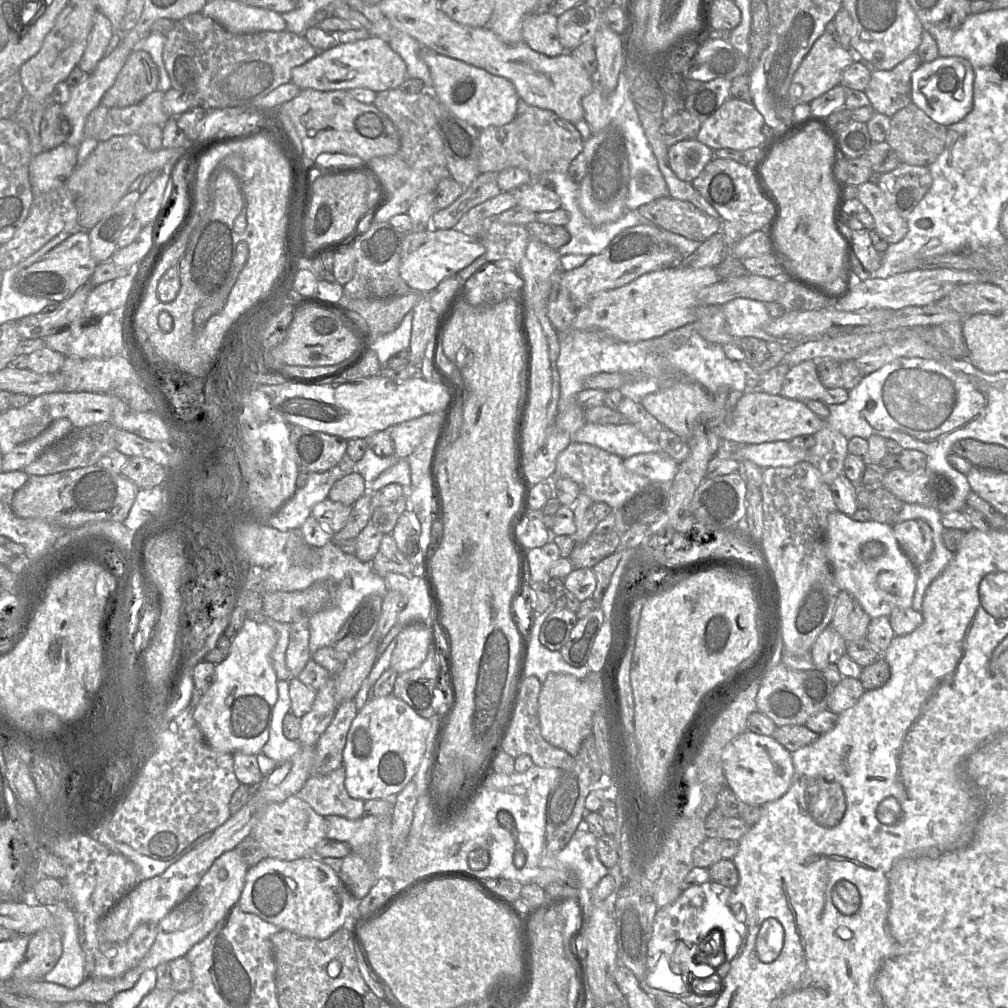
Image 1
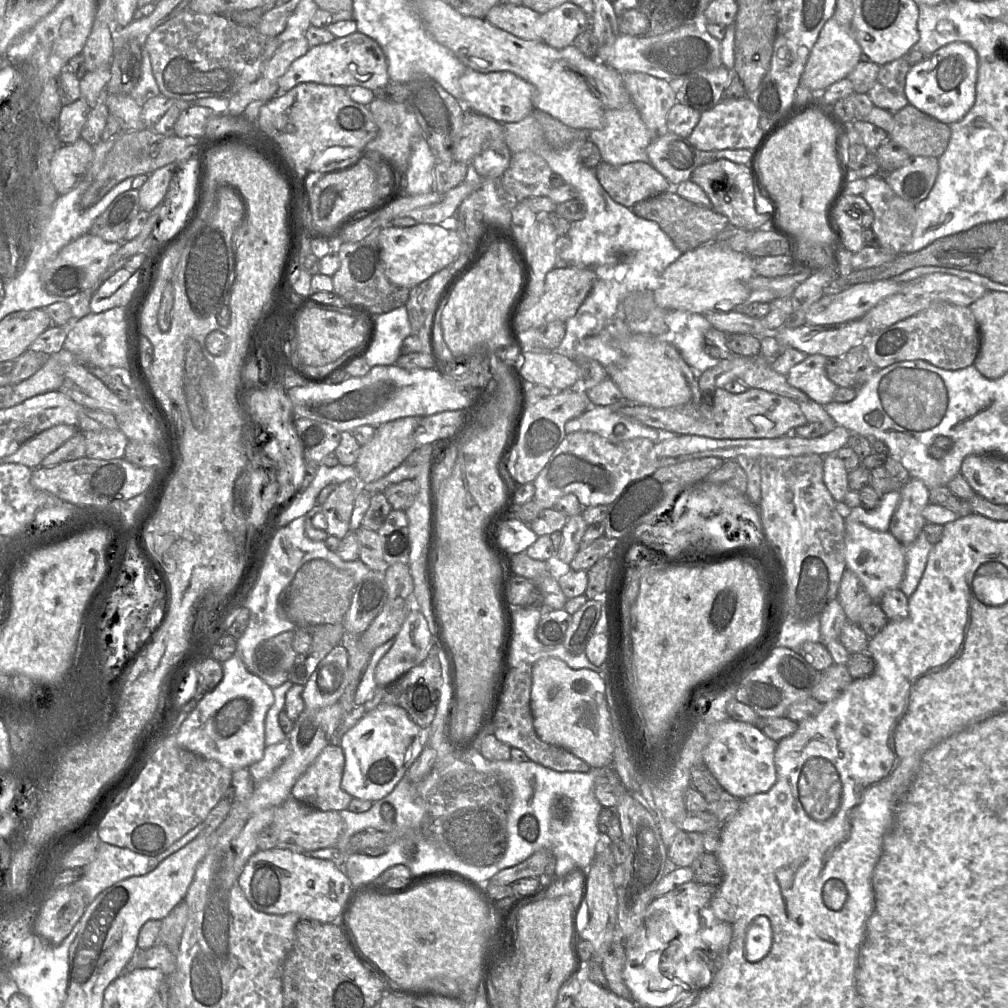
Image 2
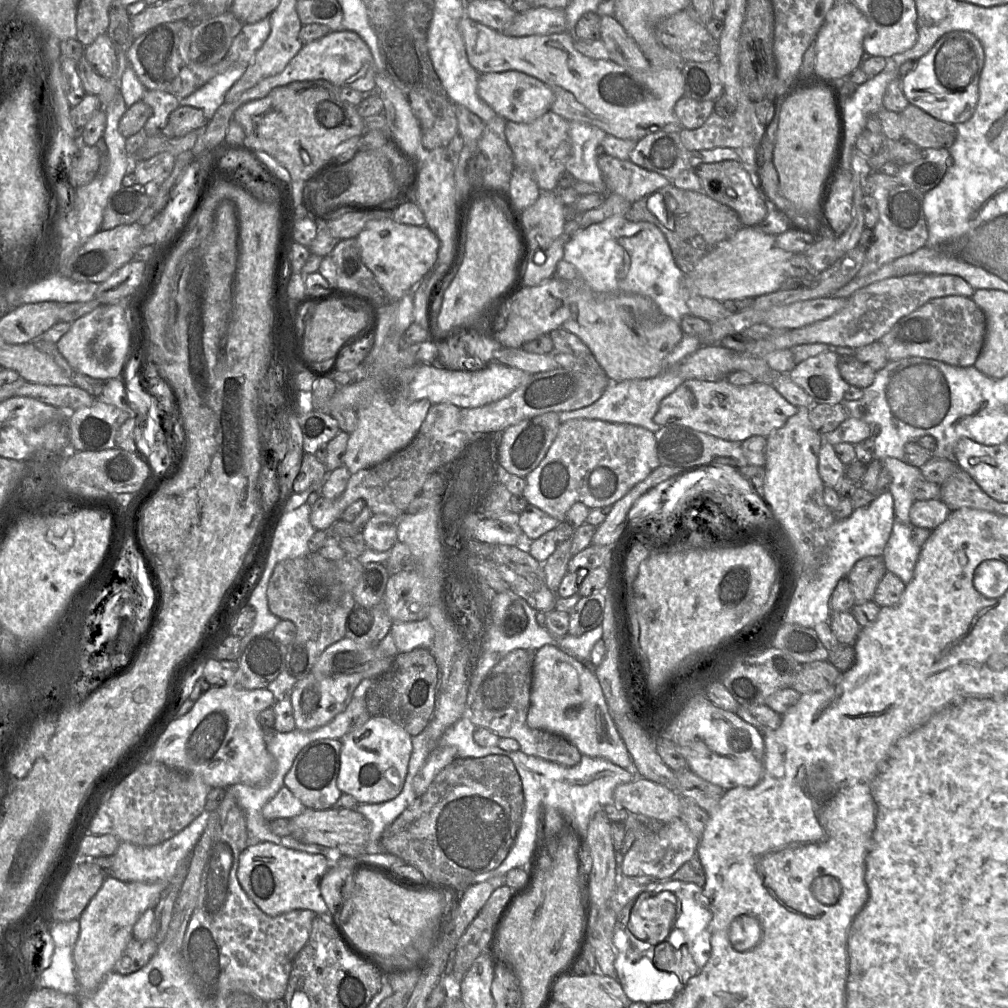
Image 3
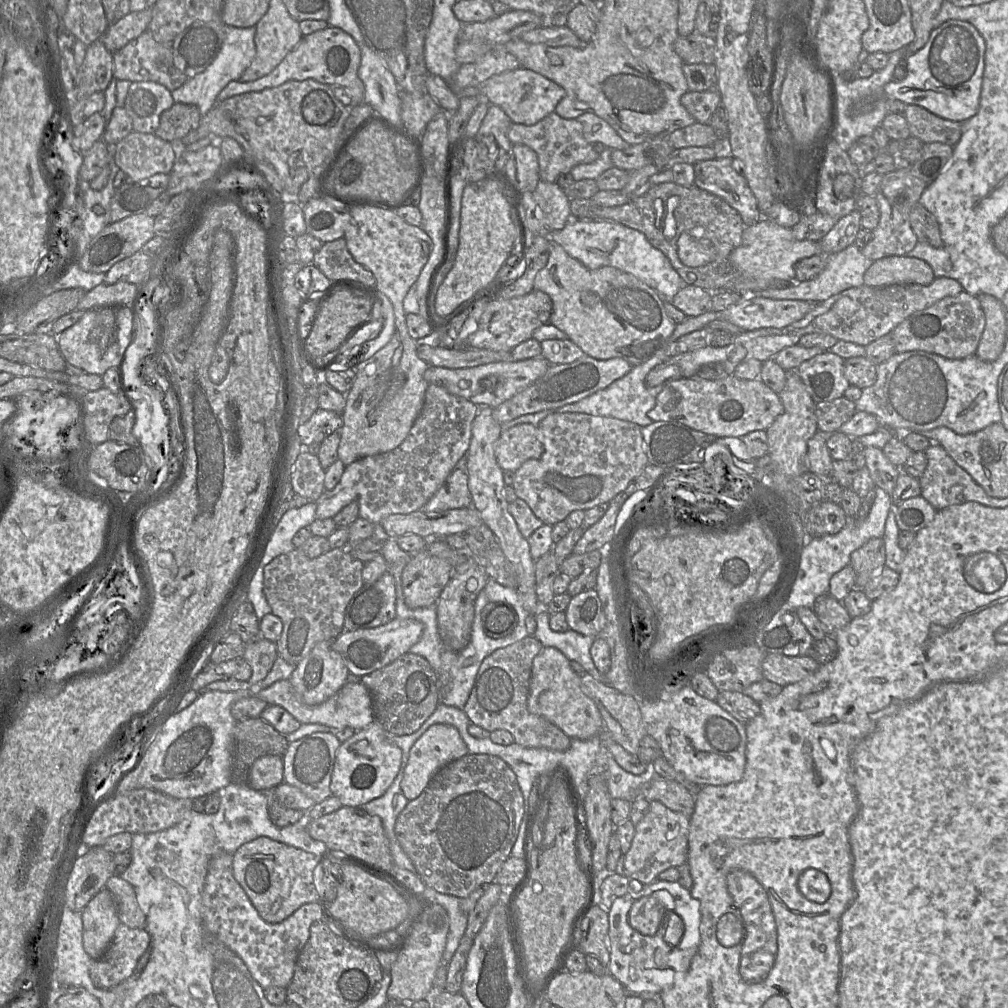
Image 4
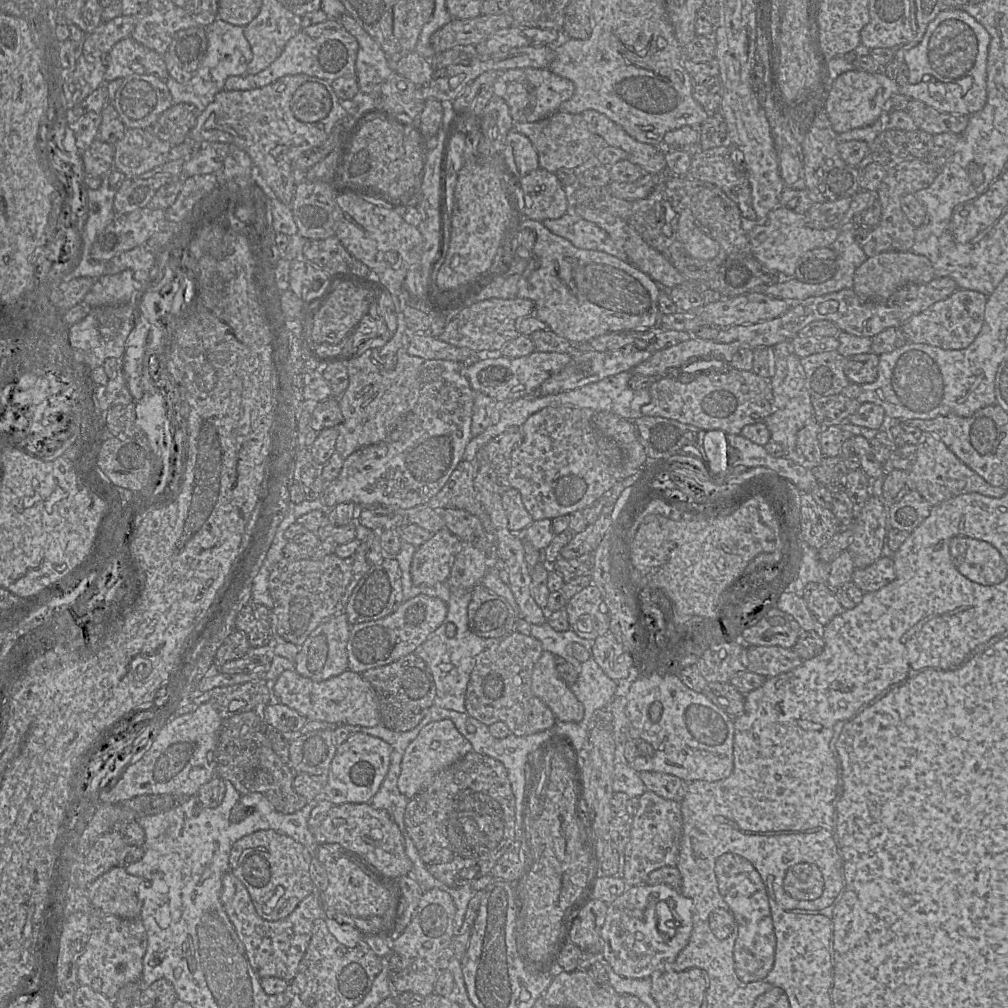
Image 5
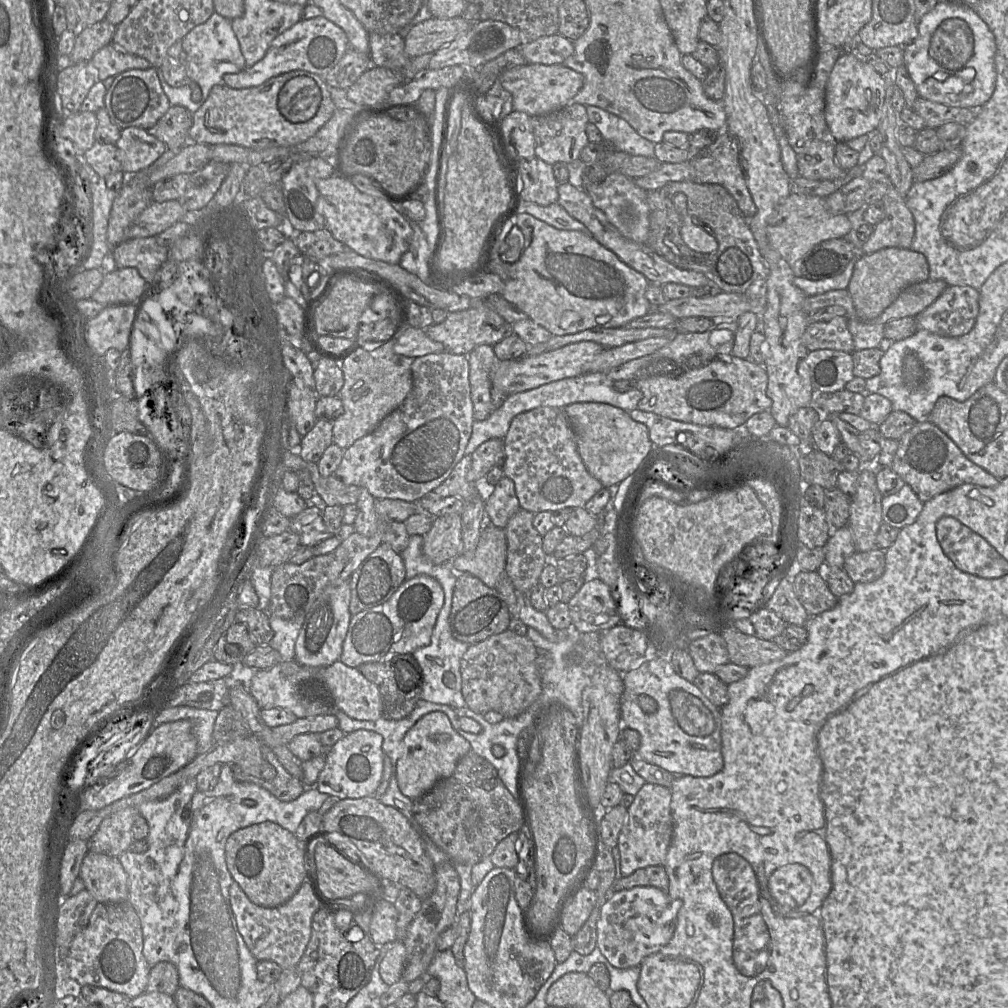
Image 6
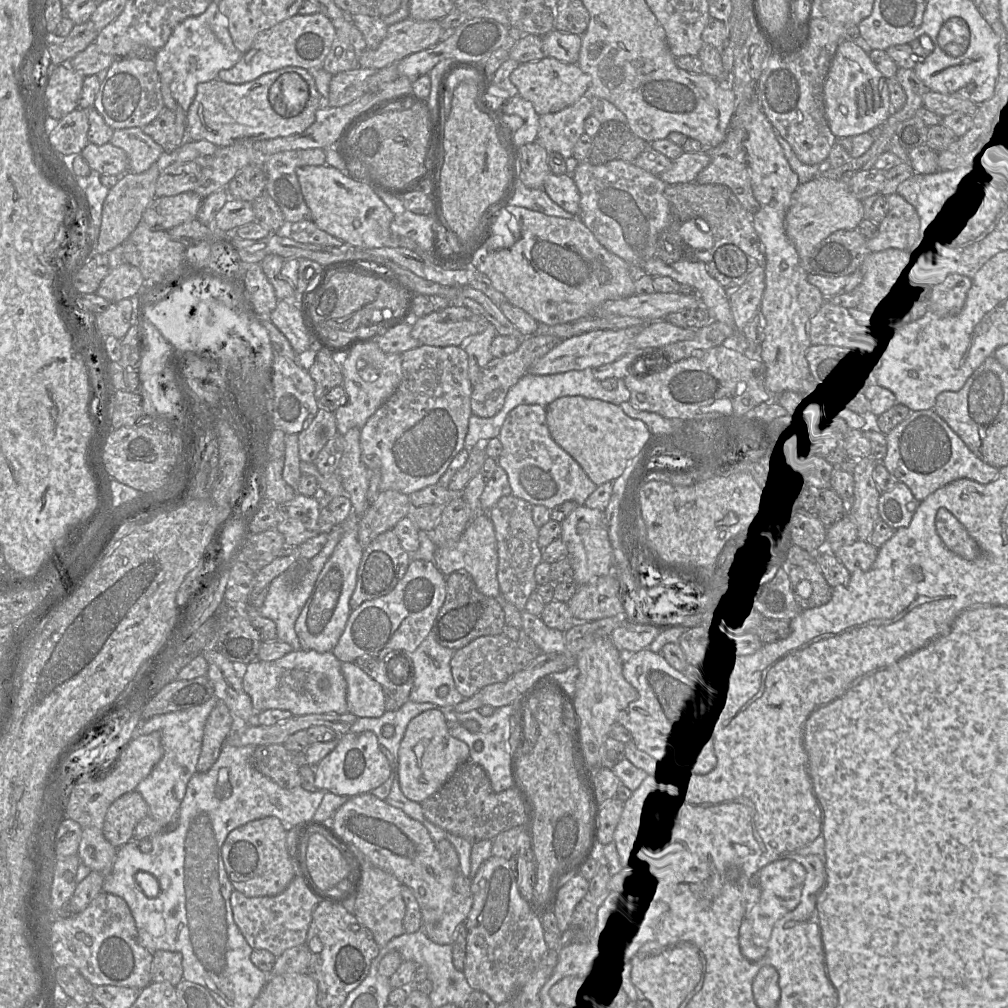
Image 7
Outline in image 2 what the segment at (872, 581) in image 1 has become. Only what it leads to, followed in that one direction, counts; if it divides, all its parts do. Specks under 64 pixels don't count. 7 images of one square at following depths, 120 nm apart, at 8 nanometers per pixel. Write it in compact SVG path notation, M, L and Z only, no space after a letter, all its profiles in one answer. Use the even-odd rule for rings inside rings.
M845 522L846 567L859 578L865 591L879 603L888 590L900 588L906 570L905 546L890 533L871 529L862 523Z

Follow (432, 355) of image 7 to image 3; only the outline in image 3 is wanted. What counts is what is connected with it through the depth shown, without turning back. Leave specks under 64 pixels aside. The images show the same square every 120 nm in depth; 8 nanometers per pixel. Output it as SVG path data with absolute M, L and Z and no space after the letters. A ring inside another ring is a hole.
M451 403L431 404L418 433L408 446L375 466L353 473L346 489L336 499L321 496L312 505L312 526L316 530L330 528L341 518L345 509L358 499L363 499L374 514L383 513L401 518L426 479L434 472L442 470L469 438L460 430L460 413L461 408Z

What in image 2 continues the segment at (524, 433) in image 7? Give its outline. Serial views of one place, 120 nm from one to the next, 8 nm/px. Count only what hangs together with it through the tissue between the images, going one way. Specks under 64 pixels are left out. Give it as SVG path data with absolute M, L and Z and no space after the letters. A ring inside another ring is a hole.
M592 432L566 434L548 462L532 482L535 500L543 509L554 508L564 495L574 494L584 508L610 505L634 482L652 475L659 467L648 459L655 442L633 438L612 442Z

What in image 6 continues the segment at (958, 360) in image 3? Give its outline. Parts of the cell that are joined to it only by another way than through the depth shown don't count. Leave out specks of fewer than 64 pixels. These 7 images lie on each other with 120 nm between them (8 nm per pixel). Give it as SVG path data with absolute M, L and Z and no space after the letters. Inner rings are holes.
M947 286L932 304L915 316L917 329L942 337L959 337L973 328L978 311L978 290L970 286Z

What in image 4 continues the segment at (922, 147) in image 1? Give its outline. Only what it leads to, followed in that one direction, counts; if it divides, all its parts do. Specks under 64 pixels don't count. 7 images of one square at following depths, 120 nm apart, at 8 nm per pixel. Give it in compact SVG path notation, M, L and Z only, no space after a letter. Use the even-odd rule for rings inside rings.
M907 105L903 115L910 136L919 138L924 143L940 142L954 147L962 136L963 121L941 118L921 106Z

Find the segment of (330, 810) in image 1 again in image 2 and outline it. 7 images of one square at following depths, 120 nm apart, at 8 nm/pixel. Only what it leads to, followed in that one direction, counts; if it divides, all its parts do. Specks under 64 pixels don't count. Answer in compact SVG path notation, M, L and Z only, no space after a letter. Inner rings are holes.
M331 742L295 782L291 796L321 811L346 810L353 797L341 788L344 764L340 744Z

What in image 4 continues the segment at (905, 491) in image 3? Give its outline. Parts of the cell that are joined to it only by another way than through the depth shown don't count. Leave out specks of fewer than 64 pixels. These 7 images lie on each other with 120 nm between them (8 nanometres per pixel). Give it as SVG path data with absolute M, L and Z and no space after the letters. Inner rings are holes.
M868 446L864 449L866 467L874 481L875 487L883 489L889 495L893 492L901 469L890 462L882 449Z

